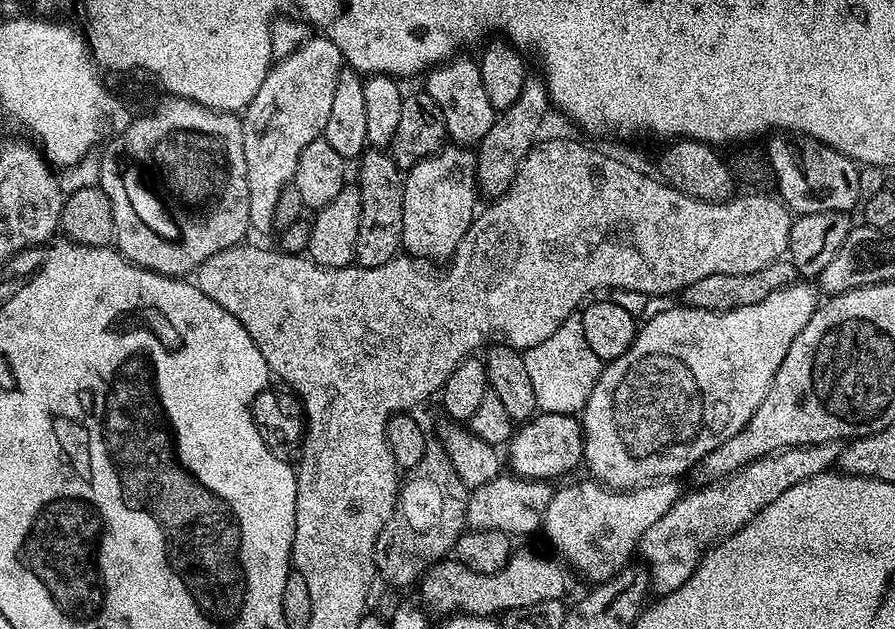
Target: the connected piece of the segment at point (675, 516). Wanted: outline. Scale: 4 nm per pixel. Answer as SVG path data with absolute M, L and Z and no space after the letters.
M831 440L825 444L802 444L799 448L782 448L739 468L731 476L708 482L697 492L685 491L679 500L642 534L638 545L643 567L648 569L653 593L678 590L694 574L704 553L713 544L742 530L770 502L782 498L790 486L798 486L818 474L829 471L839 461L841 445Z

